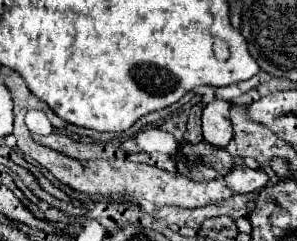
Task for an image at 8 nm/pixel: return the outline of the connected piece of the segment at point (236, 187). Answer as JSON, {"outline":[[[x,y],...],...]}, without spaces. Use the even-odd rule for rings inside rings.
{"outline":[[[235,166],[227,176],[225,184],[233,194],[249,194],[267,186],[267,174],[263,170],[251,170],[247,166]]]}

